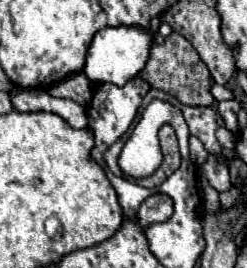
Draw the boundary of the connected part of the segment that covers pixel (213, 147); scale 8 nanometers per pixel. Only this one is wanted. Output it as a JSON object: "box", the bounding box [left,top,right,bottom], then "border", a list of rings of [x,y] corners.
{"box":[142,89,221,155],"border":[[[151,89],[147,95],[145,95],[145,101],[142,101],[142,108],[147,106],[149,101],[153,99],[167,99],[171,101],[175,107],[181,109],[191,133],[195,137],[199,137],[205,145],[205,149],[211,153],[211,155],[219,155],[221,151],[221,145],[217,143],[215,139],[215,129],[217,129],[217,111],[213,107],[191,107],[191,105],[183,105],[179,103],[175,97],[167,95],[163,91],[157,91],[157,89]]]}

